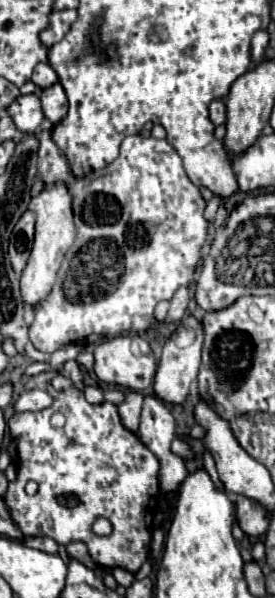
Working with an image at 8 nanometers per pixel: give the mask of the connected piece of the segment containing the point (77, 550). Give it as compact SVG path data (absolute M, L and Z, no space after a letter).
M69 543L67 545L67 555L71 557L71 559L77 559L79 563L83 563L85 567L89 567L89 569L95 569L97 565L91 561L91 557L87 555L87 547L83 547L83 543Z

